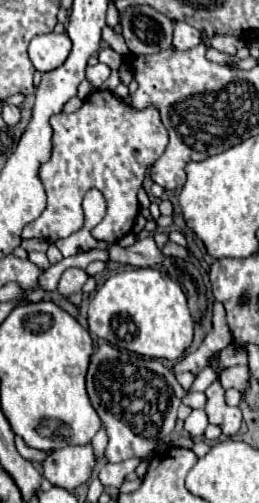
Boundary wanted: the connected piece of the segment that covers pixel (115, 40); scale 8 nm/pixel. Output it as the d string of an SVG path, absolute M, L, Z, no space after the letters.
M109 26L103 28L103 40L105 40L117 54L121 54L121 56L127 56L127 54L129 54L129 48L127 48L123 36L117 34L113 28L109 28Z

